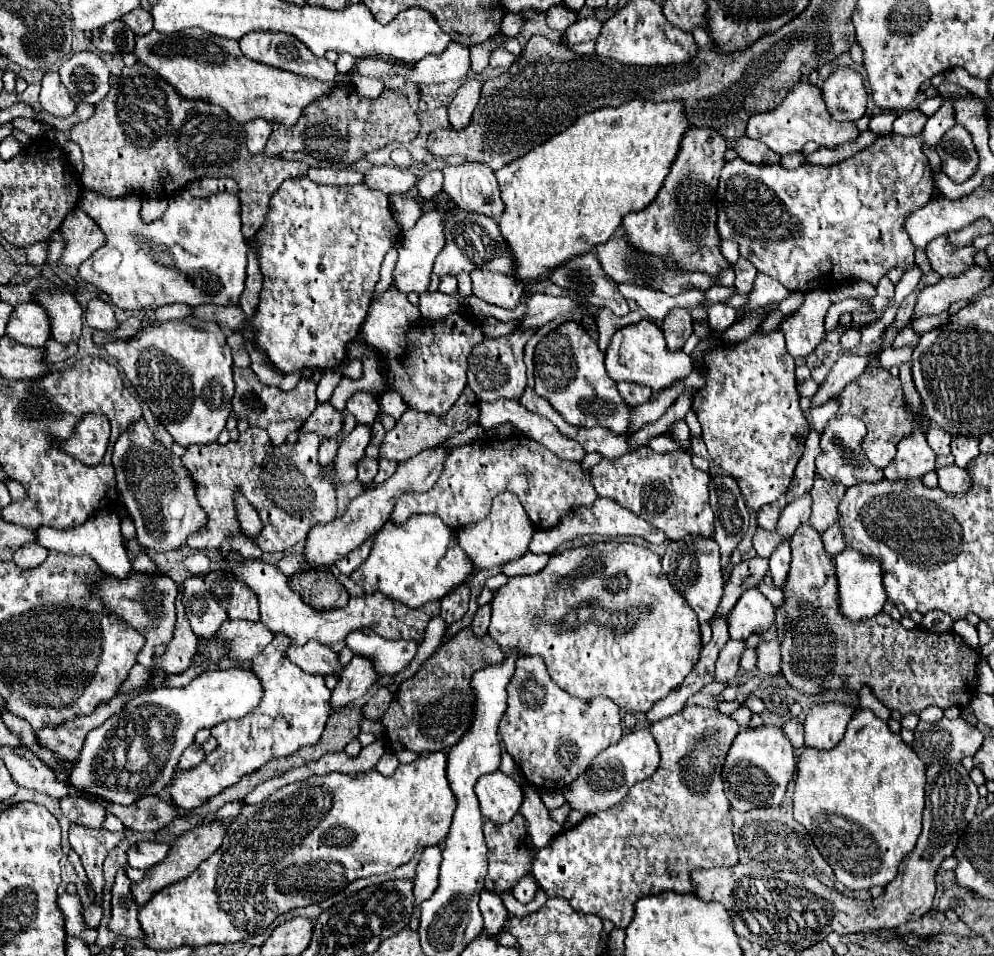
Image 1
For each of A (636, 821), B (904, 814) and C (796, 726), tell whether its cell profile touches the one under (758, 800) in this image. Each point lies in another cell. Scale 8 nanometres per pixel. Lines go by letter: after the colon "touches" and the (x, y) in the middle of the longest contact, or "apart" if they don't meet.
A: touches (721, 770)
B: touches (795, 762)
C: touches (787, 737)

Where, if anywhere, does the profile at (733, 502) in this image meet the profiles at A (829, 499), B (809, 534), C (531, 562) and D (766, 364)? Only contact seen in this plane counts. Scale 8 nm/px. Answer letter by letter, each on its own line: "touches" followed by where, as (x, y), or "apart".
A: apart
B: apart
C: apart
D: touches (741, 492)

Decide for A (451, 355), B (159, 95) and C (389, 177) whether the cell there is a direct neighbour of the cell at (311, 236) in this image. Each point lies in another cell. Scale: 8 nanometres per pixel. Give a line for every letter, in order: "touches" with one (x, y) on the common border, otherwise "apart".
A: touches (367, 309)
B: touches (271, 198)
C: touches (374, 189)

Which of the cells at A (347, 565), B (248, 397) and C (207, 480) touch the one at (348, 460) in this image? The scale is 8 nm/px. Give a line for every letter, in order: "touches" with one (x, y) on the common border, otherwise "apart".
A: apart
B: apart
C: touches (324, 479)

